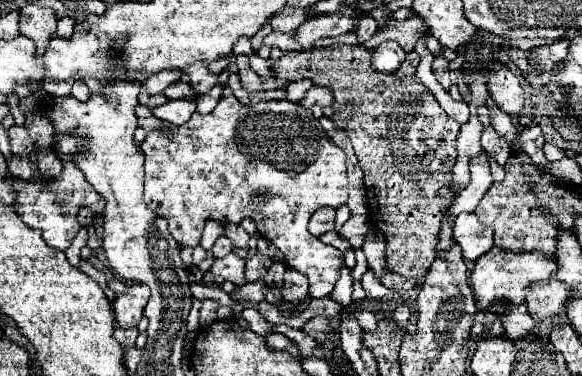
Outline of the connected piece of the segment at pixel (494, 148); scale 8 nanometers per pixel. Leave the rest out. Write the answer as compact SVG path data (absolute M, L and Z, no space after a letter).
M486 127L482 133L482 149L494 157L498 161L498 165L506 165L508 157L510 157L510 147L504 139L500 139L500 135L494 131L494 127Z

